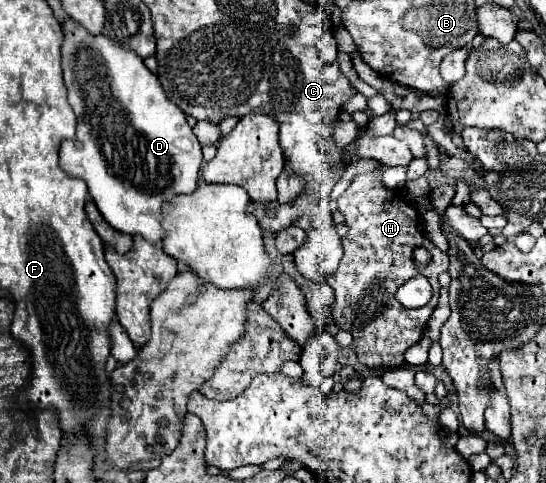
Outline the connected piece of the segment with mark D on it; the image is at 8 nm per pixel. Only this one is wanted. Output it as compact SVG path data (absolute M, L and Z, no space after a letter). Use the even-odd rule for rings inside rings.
M74 20L62 24L62 68L68 88L68 102L76 112L78 130L76 142L64 140L60 146L60 168L74 178L88 184L88 190L104 216L104 220L122 234L140 234L150 244L164 240L162 206L172 202L178 194L192 194L198 188L198 172L202 166L202 148L192 128L186 122L186 114L172 104L158 78L144 66L142 58L122 46L114 44L108 36L92 36Z

